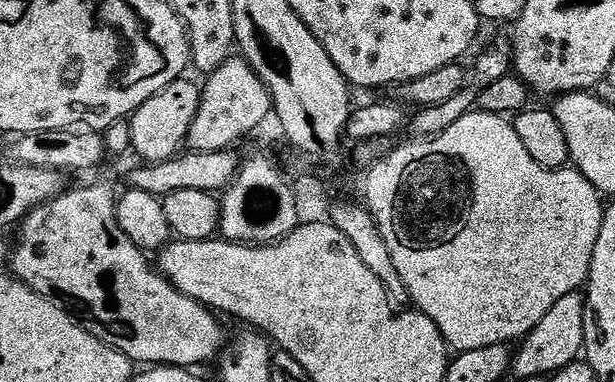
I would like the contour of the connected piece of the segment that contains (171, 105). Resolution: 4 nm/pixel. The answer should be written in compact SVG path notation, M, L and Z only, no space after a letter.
M189 77L176 79L171 85L167 85L155 97L151 97L137 111L133 112L129 128L131 129L131 141L133 142L132 150L137 151L137 155L146 164L154 165L165 163L169 160L178 158L179 152L186 146L189 130L195 121L195 115L199 113L199 101L201 100L201 87L193 84Z

